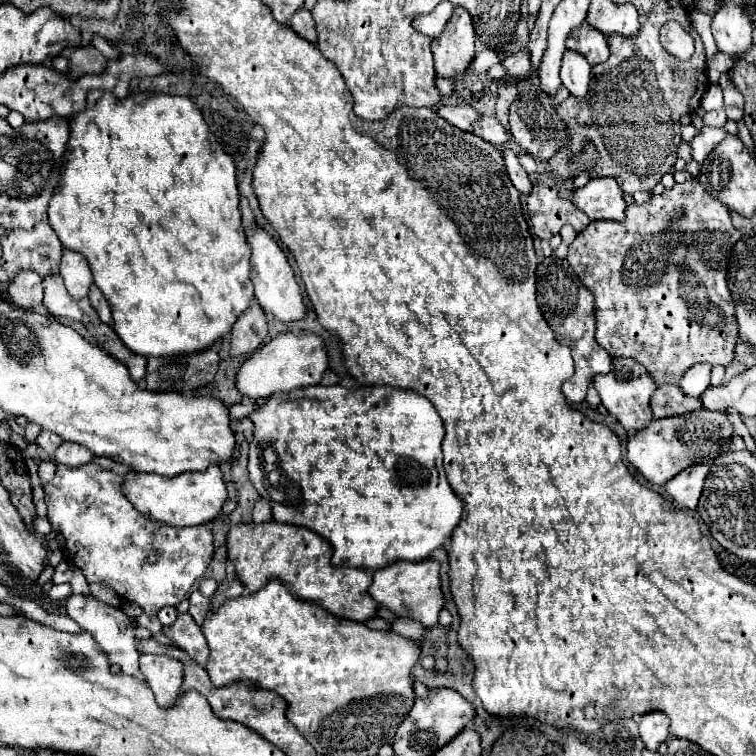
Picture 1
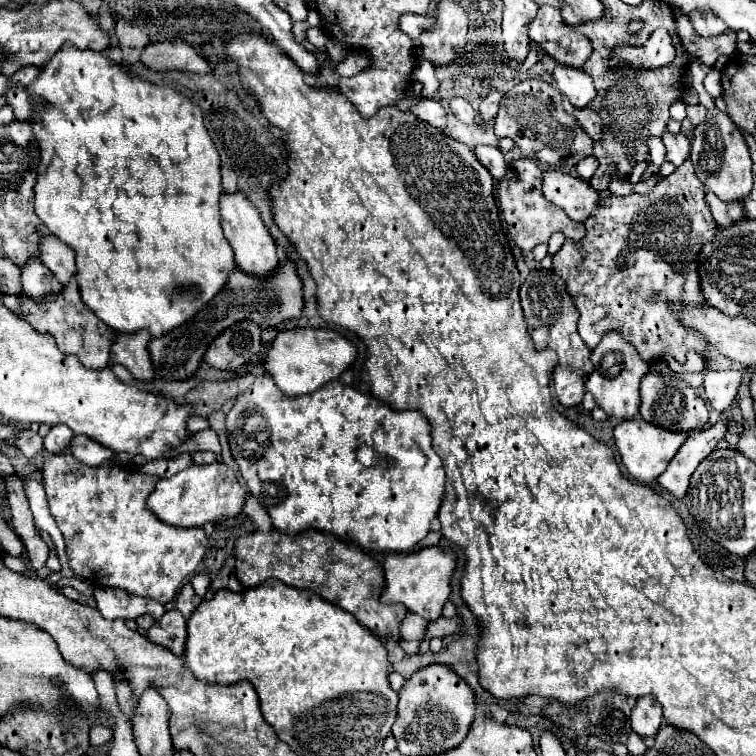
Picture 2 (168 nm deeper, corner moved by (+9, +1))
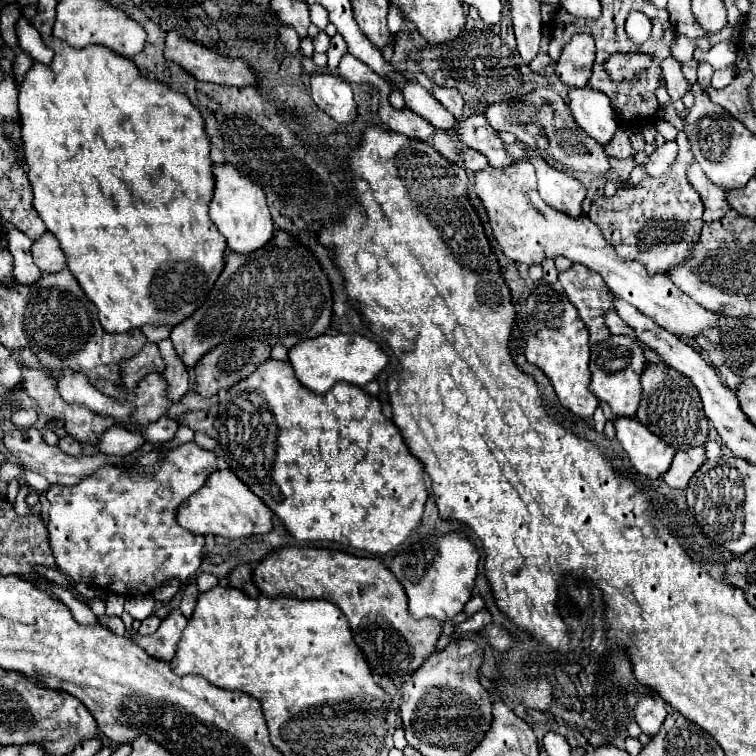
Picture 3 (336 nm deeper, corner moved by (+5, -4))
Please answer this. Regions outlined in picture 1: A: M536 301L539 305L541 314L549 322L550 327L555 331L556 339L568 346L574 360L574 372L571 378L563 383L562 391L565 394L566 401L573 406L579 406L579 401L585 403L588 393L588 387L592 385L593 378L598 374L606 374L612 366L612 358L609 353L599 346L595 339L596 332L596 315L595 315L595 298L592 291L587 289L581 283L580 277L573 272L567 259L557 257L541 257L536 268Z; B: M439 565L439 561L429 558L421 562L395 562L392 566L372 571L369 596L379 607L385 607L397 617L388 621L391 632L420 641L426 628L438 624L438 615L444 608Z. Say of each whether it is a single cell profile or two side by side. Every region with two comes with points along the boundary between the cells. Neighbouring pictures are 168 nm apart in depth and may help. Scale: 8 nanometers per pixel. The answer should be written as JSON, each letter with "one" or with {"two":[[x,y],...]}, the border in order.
{"A":"one","B":{"two":[[397,618],[411,618],[425,628]]}}

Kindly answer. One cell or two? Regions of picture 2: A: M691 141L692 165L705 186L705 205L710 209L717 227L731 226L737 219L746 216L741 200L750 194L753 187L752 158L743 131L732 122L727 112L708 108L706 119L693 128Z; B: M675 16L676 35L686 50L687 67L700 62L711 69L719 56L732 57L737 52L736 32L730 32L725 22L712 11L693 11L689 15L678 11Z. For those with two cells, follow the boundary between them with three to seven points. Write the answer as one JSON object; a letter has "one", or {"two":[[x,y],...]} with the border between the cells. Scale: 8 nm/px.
{"A":{"two":[[705,189],[710,189],[724,201],[740,201]]},"B":{"two":[[689,15],[691,26],[700,35],[711,36],[723,31],[729,32]]}}

